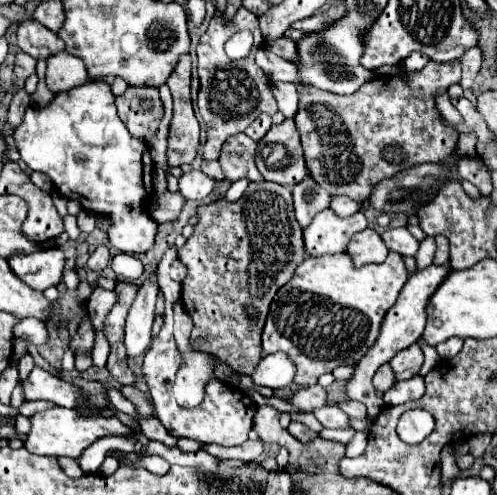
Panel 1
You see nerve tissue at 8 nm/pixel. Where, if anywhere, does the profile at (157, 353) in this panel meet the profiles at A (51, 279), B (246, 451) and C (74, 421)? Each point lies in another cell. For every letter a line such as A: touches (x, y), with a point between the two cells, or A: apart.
A: apart
B: touches (223, 445)
C: apart

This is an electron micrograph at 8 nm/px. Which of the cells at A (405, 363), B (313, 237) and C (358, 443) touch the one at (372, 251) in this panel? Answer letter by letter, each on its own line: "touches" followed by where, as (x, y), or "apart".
A: apart
B: touches (353, 235)
C: apart

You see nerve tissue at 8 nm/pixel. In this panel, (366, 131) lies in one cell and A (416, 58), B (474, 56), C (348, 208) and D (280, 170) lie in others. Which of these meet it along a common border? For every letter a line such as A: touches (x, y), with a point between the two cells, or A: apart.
A: touches (420, 68)
B: touches (460, 70)
C: touches (349, 198)
D: touches (301, 147)

